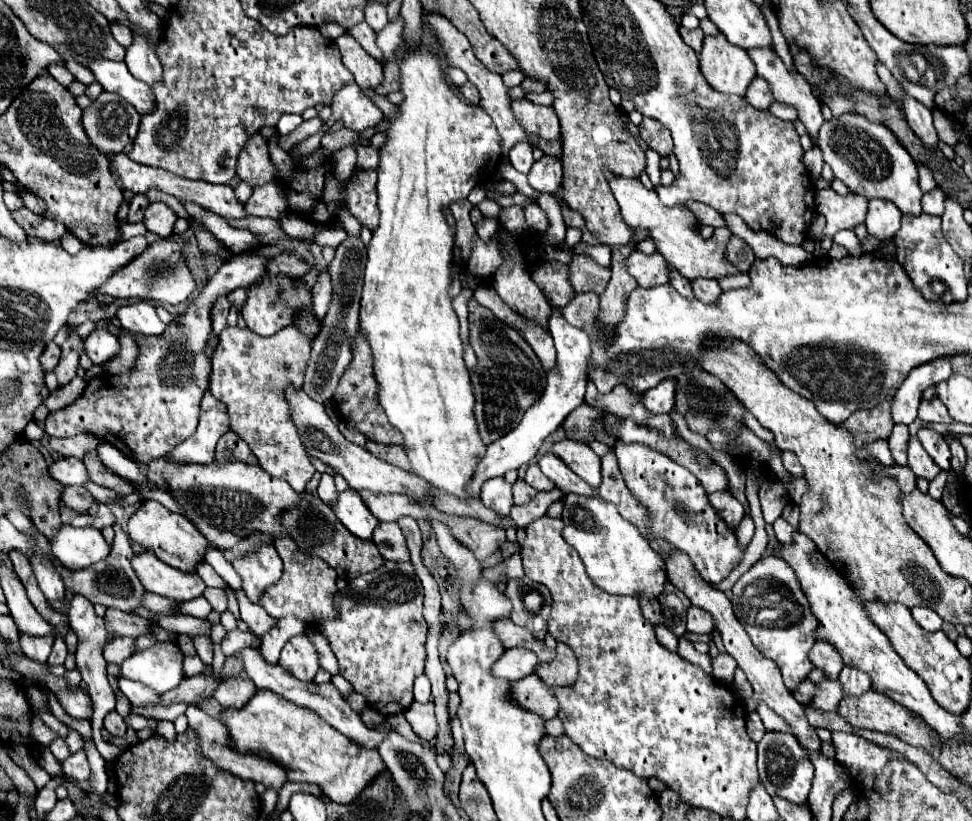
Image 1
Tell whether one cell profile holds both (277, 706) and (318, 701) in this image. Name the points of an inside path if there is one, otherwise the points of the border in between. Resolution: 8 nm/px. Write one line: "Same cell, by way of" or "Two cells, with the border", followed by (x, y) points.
Two cells, with the border (259, 689), (270, 689), (272, 692), (283, 696), (286, 700), (298, 706), (311, 708), (330, 726), (333, 726), (342, 733)

